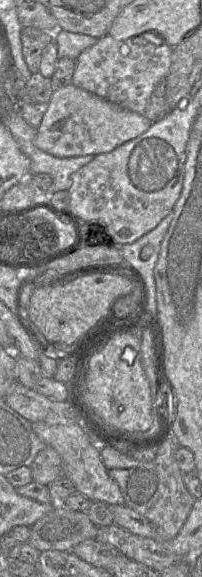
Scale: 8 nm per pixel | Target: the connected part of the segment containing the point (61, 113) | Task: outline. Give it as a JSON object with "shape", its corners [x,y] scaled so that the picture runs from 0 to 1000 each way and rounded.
{"shape":[[[361,146],[267,156],[178,225],[173,251],[292,274],[490,269],[693,236],[748,218],[708,198],[604,187]]]}

